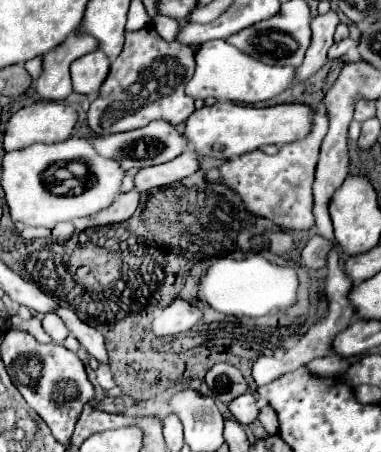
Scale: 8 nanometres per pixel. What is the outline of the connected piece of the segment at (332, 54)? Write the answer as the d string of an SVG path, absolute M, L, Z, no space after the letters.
M348 37L348 39L344 39L344 41L340 41L340 43L334 43L332 47L330 47L330 51L328 51L328 57L330 59L340 59L342 55L346 55L352 47L356 47L358 43L352 39L352 37Z

